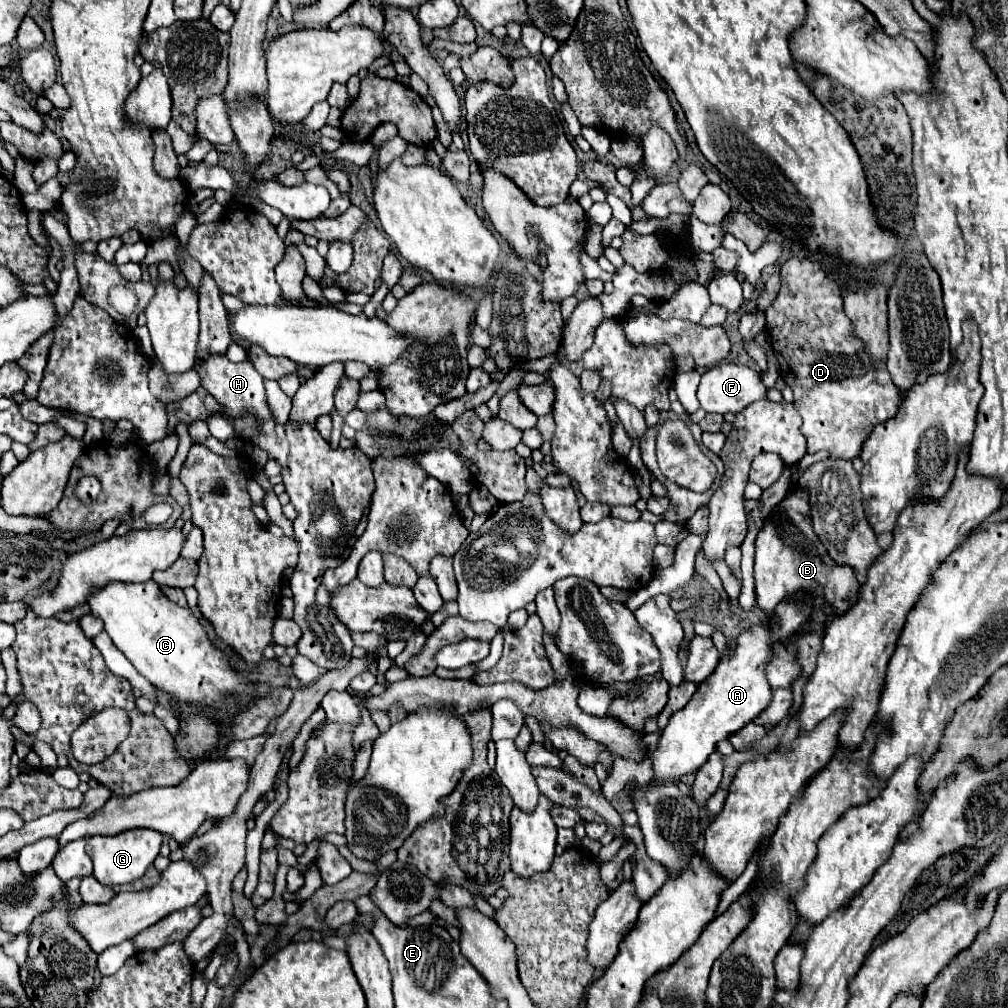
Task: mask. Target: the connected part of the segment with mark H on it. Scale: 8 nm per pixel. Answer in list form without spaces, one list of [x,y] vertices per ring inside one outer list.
[[[208,355],[204,359],[196,359],[194,371],[198,371],[202,387],[220,403],[224,405],[228,415],[240,417],[244,411],[254,413],[260,419],[268,419],[272,415],[272,409],[266,401],[266,391],[264,391],[264,379],[262,375],[254,369],[250,361],[242,363],[232,363],[226,355]]]

